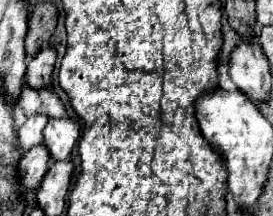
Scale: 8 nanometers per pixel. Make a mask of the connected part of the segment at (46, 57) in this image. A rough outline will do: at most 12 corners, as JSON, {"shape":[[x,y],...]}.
{"shape":[[42,47],[28,63],[26,83],[50,87],[56,51]]}

